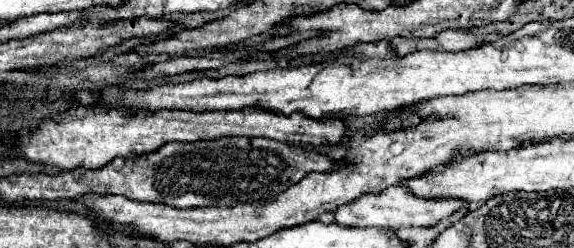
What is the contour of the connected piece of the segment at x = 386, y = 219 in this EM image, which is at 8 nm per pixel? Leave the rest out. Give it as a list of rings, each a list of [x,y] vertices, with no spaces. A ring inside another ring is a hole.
[[[389,186],[387,190],[383,190],[379,194],[363,194],[355,202],[339,206],[333,214],[335,214],[335,222],[341,226],[357,226],[357,228],[375,226],[375,228],[391,228],[391,230],[397,230],[403,226],[405,228],[409,228],[409,226],[425,226],[427,228],[427,226],[439,224],[443,218],[451,216],[453,212],[457,212],[465,204],[467,202],[453,200],[453,198],[439,198],[439,200],[417,198],[403,186]]]

